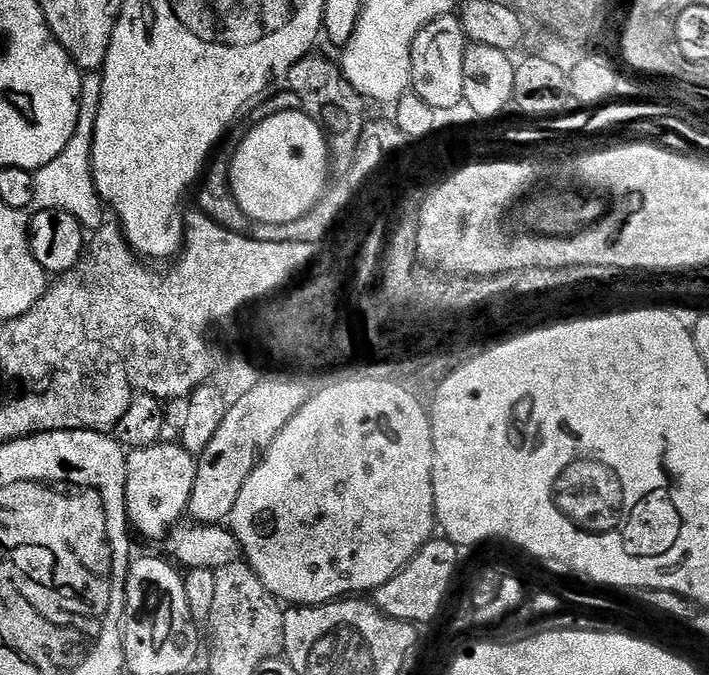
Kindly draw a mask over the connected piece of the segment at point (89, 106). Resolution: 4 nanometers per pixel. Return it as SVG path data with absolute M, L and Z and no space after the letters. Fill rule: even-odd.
M89 72L82 82L82 98L80 99L80 113L78 114L78 126L74 130L74 138L66 142L66 150L54 158L46 166L36 169L36 189L34 190L34 205L37 209L57 208L67 212L79 213L80 199L88 196L88 208L96 212L102 208L102 201L96 193L94 178L92 177L92 135L94 134L94 122L98 118L98 106L102 94L101 73Z

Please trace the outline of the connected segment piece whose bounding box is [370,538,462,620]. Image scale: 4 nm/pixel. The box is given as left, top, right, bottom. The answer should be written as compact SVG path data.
M433 538L414 554L414 558L390 582L378 586L375 592L371 593L371 598L380 602L379 607L384 607L385 611L391 612L393 616L401 616L404 619L427 620L433 616L439 608L444 589L451 580L453 570L456 570L456 561L462 558L461 545L447 538Z

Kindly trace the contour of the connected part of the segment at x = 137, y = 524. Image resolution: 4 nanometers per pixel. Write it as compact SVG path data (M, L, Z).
M159 442L145 448L134 448L127 453L126 510L128 511L128 522L137 537L138 535L145 536L148 540L163 541L168 533L185 519L190 494L194 490L197 457L189 453L180 442L166 443Z

